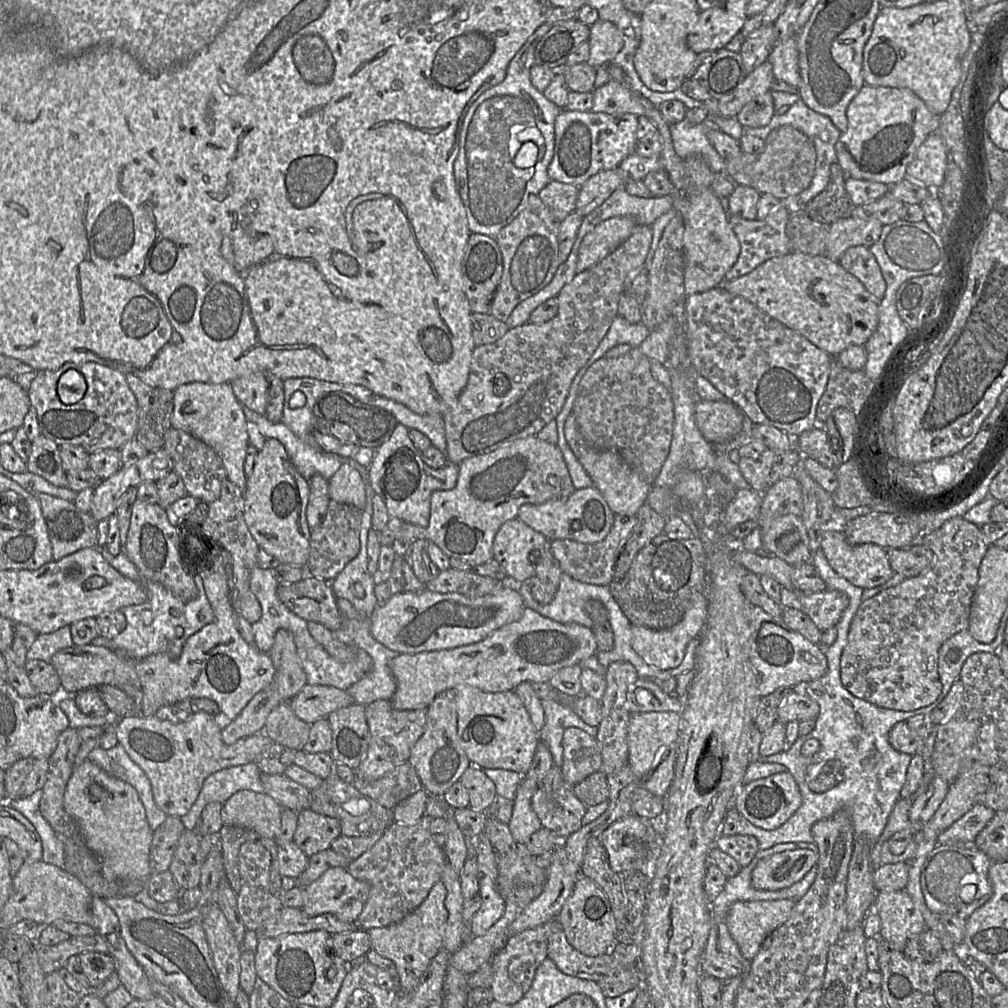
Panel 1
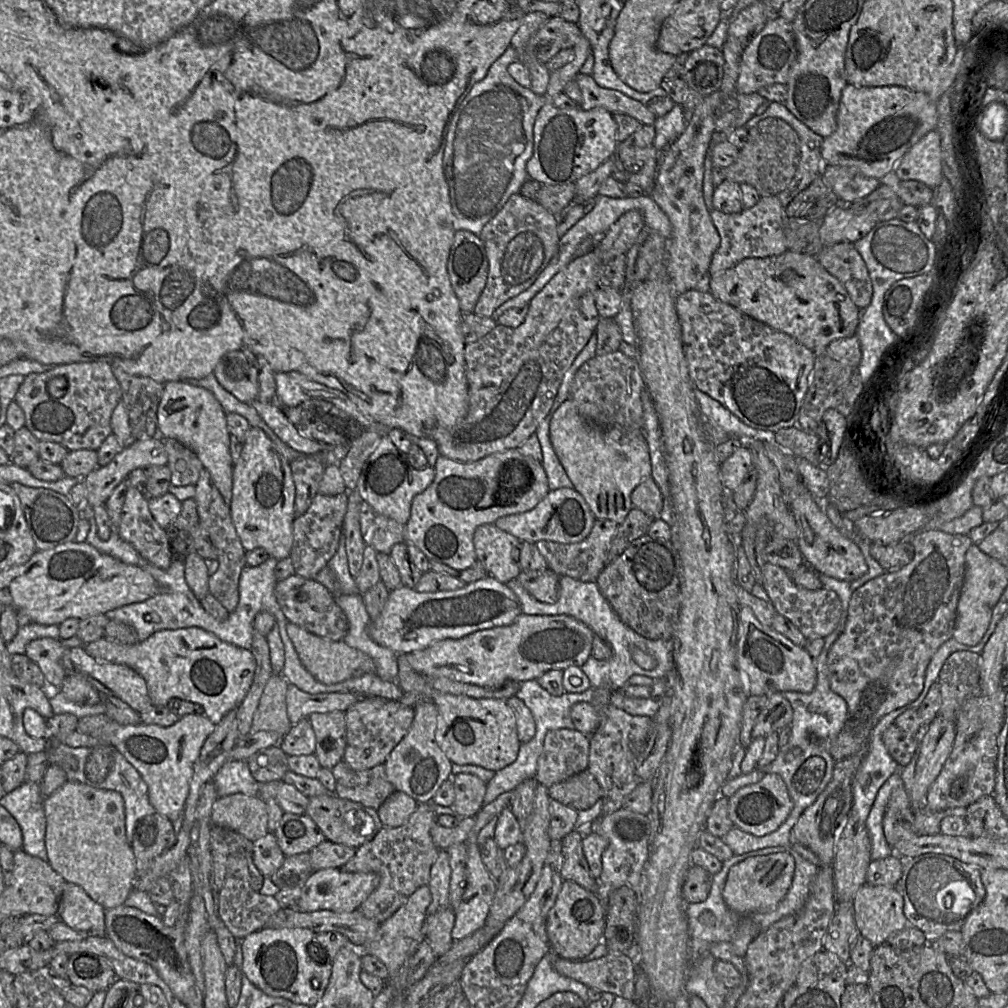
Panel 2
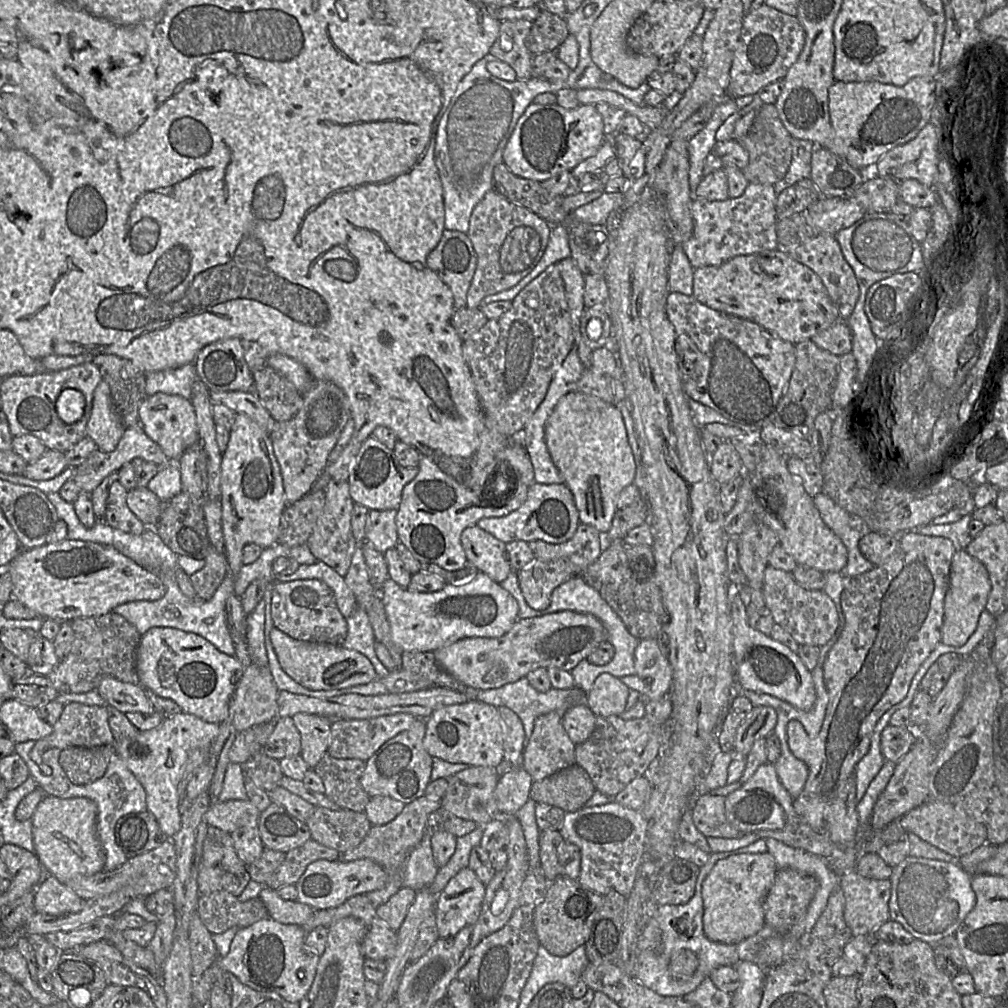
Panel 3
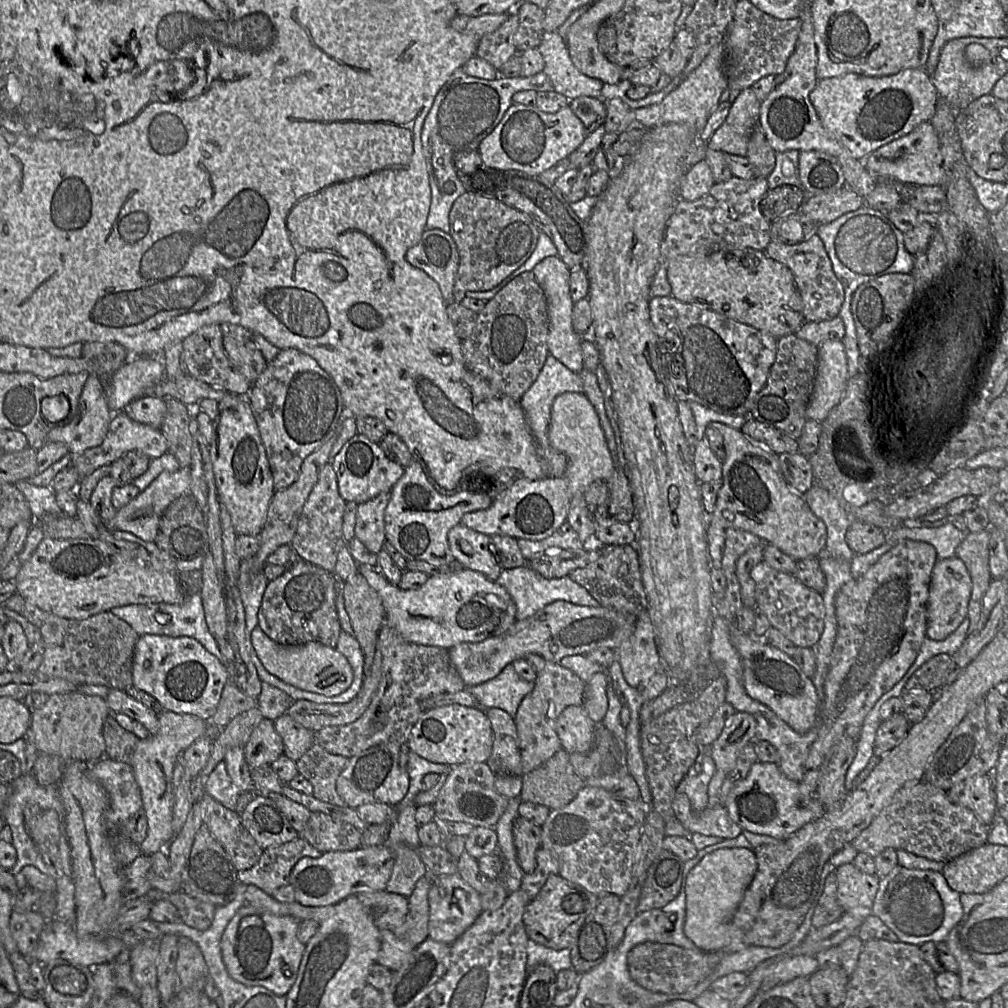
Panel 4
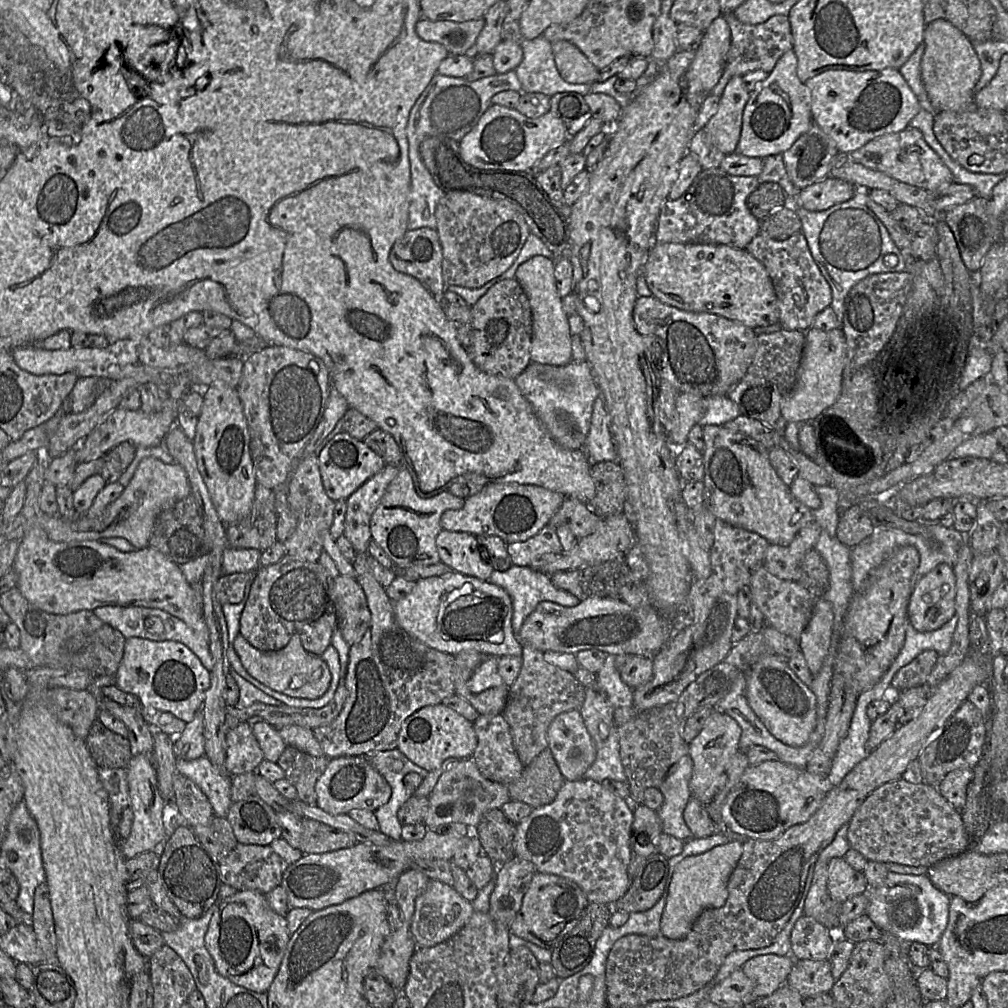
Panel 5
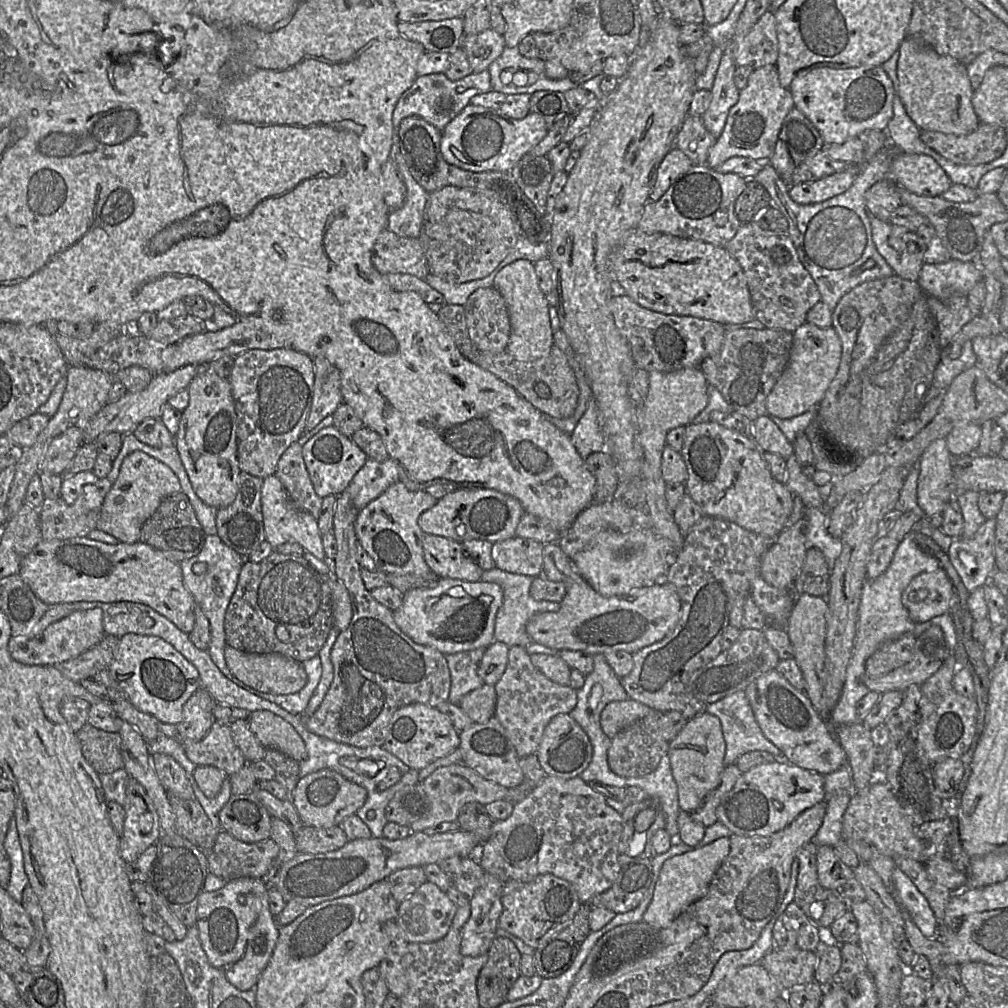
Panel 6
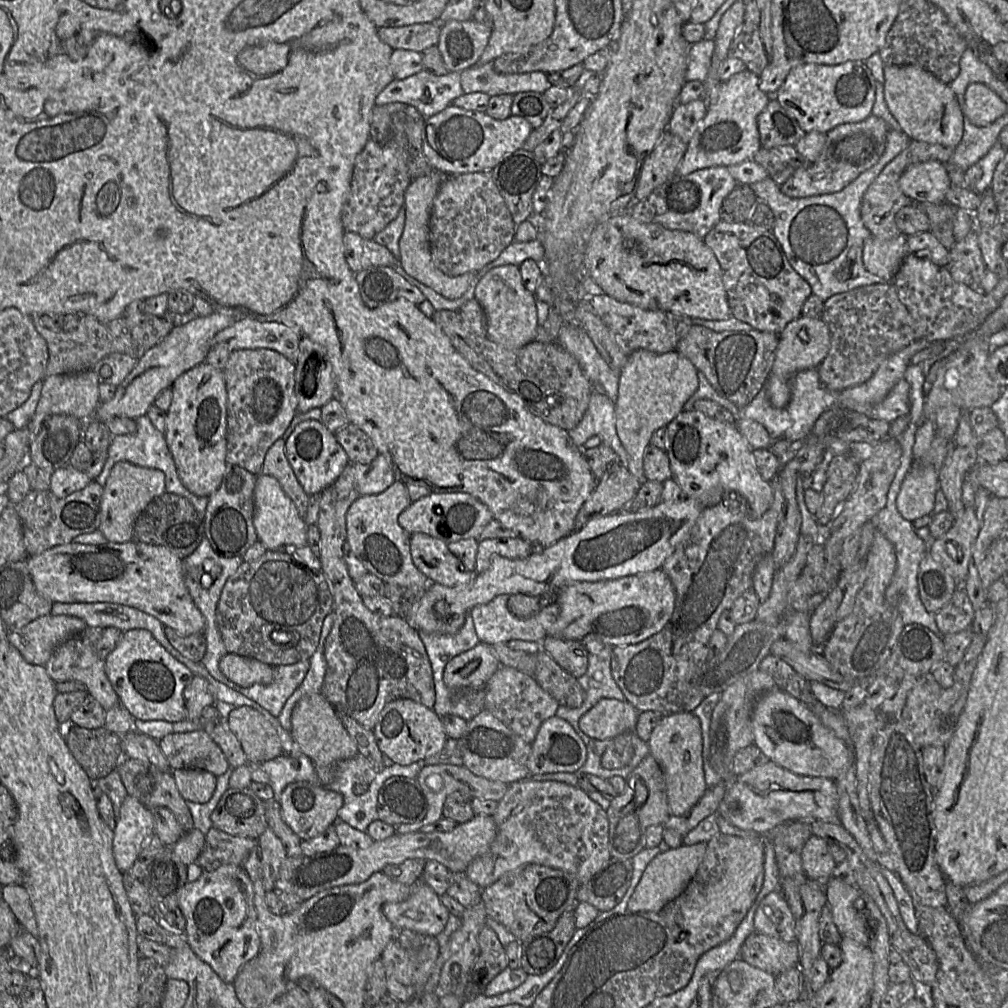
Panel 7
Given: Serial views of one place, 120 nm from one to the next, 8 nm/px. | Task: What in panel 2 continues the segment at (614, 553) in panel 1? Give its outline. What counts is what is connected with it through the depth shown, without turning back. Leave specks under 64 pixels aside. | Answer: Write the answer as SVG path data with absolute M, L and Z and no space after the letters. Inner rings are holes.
M611 520L595 521L590 534L581 542L562 544L553 541L539 541L536 546L547 561L548 567L559 576L567 576L582 582L596 582L608 563L608 549L617 533L619 524Z

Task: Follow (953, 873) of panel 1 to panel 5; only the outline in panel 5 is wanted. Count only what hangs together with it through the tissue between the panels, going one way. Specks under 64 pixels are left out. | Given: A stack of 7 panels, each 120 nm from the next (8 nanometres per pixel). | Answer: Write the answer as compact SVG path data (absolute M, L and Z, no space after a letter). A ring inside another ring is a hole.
M888 871L883 884L869 888L865 894L868 899L865 914L882 931L899 938L907 949L913 942L937 946L948 924L951 896L939 890L927 875Z

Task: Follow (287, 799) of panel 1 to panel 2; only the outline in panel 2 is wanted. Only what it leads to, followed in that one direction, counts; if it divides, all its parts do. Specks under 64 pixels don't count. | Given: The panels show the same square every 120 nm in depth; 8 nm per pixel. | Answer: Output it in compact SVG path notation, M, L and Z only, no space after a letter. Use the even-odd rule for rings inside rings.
M283 780L260 783L258 795L262 799L273 799L284 812L297 815L305 814L309 803L306 795Z

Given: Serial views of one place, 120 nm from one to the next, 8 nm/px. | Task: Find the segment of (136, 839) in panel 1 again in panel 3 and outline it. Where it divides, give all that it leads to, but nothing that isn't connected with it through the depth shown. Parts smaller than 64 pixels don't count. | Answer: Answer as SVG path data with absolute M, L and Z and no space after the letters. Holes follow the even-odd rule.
M45 796L32 817L35 854L49 875L62 883L104 870L106 855L97 835L97 806L89 798Z

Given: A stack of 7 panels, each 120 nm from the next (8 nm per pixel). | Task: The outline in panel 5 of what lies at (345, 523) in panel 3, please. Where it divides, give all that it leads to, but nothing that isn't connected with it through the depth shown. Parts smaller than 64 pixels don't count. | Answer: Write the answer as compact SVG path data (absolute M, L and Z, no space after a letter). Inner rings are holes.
M310 454L297 461L287 483L288 503L295 516L295 528L284 542L286 555L318 562L324 552L324 538L329 534L333 523L335 501L325 492L317 455Z

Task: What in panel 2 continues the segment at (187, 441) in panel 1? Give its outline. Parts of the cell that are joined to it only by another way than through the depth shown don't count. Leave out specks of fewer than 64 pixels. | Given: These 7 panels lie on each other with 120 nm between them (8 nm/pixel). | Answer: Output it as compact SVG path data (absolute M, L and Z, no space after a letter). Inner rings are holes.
M163 438L171 470L171 484L174 486L195 486L204 466L198 456L189 448L172 438Z

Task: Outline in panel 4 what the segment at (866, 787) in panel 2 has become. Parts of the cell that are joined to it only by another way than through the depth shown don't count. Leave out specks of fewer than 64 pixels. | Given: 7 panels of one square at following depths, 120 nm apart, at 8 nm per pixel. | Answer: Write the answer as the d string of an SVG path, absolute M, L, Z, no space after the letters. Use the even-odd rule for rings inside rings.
M878 700L863 721L860 733L856 738L855 756L847 769L845 777L845 787L847 791L853 788L855 778L865 769L870 759L874 756L875 736L882 722L879 711L884 702L885 701Z

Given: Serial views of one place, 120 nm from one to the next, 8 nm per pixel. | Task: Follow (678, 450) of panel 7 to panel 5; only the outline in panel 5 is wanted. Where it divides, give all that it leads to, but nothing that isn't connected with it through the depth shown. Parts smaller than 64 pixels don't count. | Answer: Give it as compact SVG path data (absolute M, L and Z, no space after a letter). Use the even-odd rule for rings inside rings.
M718 425L704 426L703 438L703 506L718 520L755 532L780 546L788 546L799 530L815 521L812 510L797 500L778 476L764 445Z

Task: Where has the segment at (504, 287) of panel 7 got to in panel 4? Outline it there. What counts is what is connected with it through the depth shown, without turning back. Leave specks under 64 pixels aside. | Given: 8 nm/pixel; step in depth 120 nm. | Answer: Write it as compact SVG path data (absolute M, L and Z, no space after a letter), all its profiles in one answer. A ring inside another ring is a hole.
M550 256L541 260L532 270L537 282L542 288L546 303L549 321L547 347L549 354L560 361L568 369L579 373L584 368L581 349L581 336L575 331L572 324L574 302L569 290L571 269L558 257Z

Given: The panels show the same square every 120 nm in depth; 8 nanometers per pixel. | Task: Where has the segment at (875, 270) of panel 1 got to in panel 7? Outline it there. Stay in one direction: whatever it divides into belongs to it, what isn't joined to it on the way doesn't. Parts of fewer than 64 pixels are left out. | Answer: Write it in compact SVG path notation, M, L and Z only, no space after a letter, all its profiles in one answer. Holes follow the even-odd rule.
M721 220L702 239L719 261L735 319L755 330L780 334L789 322L802 316L803 304L812 295L811 286L791 266L772 231L746 222Z

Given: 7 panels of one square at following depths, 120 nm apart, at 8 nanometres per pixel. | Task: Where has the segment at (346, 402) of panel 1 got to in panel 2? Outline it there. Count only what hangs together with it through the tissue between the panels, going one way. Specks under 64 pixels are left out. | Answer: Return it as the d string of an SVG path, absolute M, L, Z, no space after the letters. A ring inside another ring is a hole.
M321 399L307 400L294 407L280 407L301 436L329 446L350 447L369 432L372 421L369 419L369 423L361 423L334 404Z

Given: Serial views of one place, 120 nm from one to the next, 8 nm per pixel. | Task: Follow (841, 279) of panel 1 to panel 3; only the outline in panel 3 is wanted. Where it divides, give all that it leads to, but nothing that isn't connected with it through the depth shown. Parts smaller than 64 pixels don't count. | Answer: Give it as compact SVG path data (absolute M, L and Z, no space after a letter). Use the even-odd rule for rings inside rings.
M783 249L740 255L718 266L696 268L692 296L714 310L751 320L793 344L811 340L818 332L842 321L820 277Z

